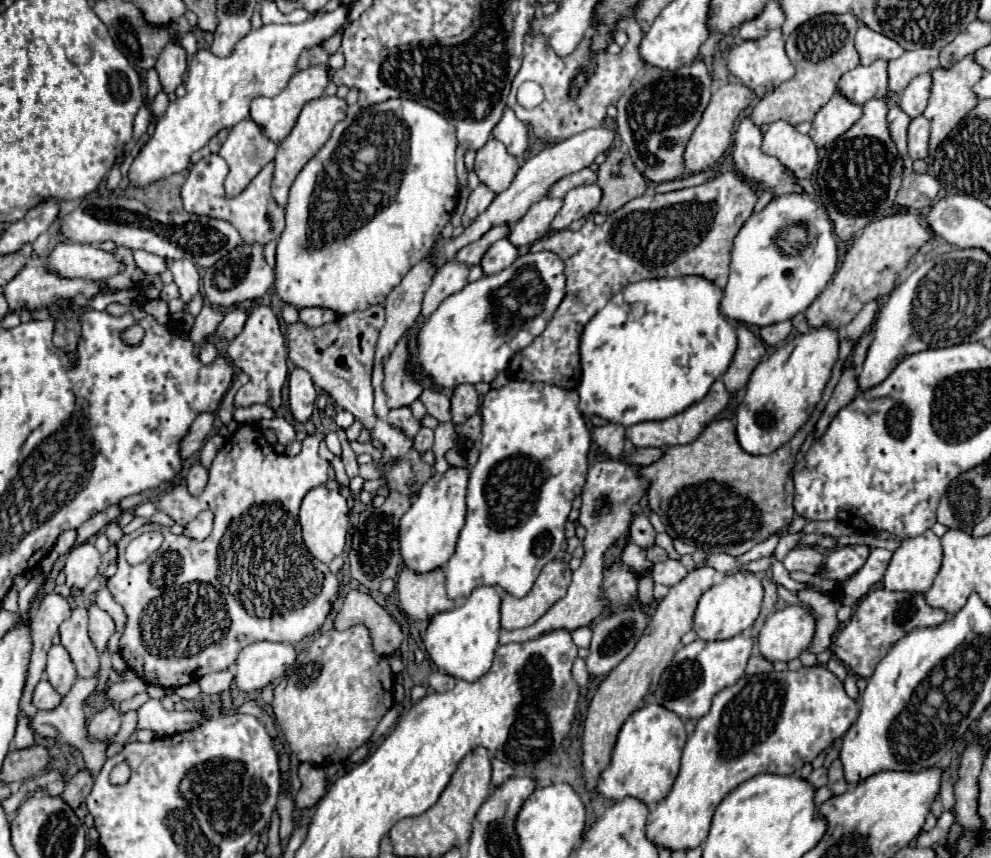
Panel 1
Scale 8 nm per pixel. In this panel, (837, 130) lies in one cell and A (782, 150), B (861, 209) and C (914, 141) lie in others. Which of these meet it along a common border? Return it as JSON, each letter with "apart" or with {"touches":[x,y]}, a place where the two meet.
{"A":{"touches":[814,143]},"B":{"touches":[845,132]},"C":"apart"}

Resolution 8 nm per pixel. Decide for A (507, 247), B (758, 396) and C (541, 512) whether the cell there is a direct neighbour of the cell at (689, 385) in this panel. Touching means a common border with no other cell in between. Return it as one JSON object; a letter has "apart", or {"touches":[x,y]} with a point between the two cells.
{"A":"apart","B":"apart","C":{"touches":[578,403]}}

